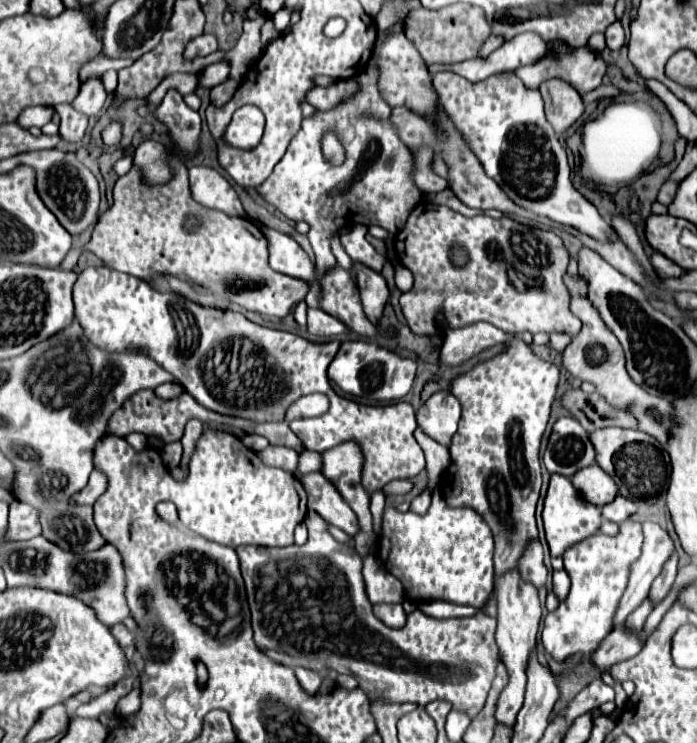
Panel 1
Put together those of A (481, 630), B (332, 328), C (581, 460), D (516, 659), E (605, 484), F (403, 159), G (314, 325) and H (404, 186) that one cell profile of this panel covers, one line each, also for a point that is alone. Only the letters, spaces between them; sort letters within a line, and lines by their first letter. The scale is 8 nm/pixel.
A
B G
C
D
E
F H

